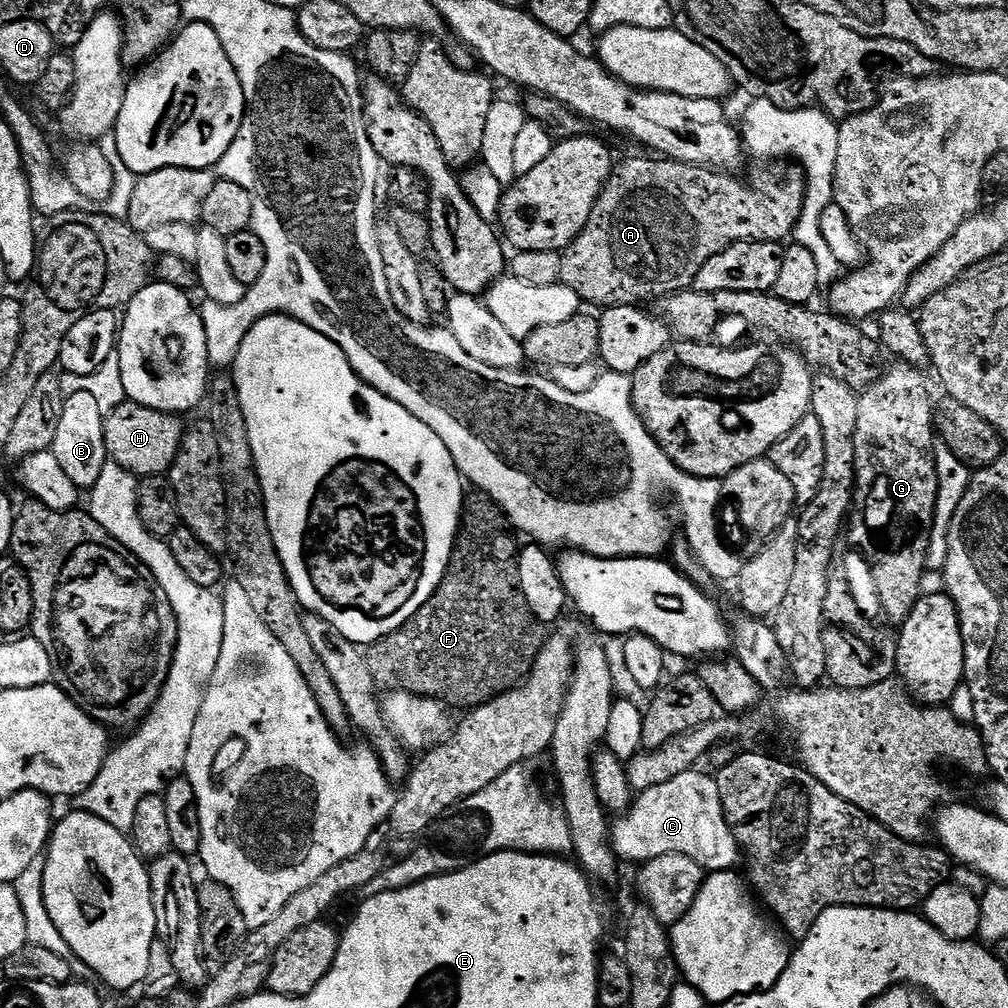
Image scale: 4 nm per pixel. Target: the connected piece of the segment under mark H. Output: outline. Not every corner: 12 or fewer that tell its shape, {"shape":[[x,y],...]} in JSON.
{"shape":[[125,402],[104,417],[111,463],[163,476],[186,431],[174,412]]}

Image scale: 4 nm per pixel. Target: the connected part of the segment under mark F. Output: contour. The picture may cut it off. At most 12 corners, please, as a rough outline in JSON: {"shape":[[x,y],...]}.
{"shape":[[491,496],[465,499],[432,597],[367,645],[377,686],[471,710],[546,628]]}

